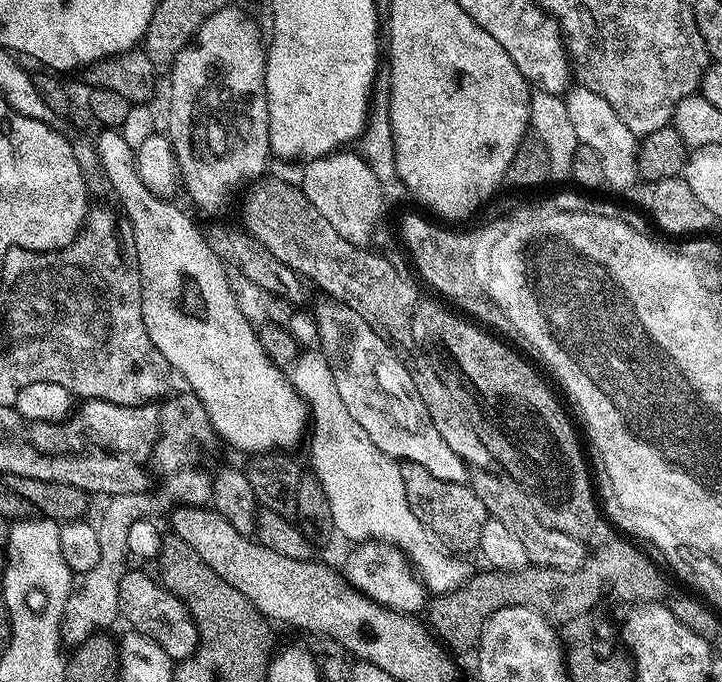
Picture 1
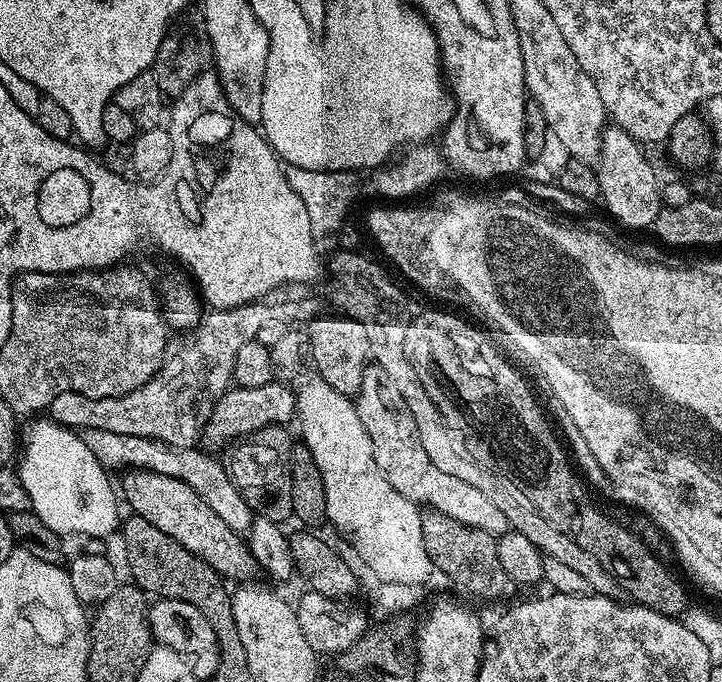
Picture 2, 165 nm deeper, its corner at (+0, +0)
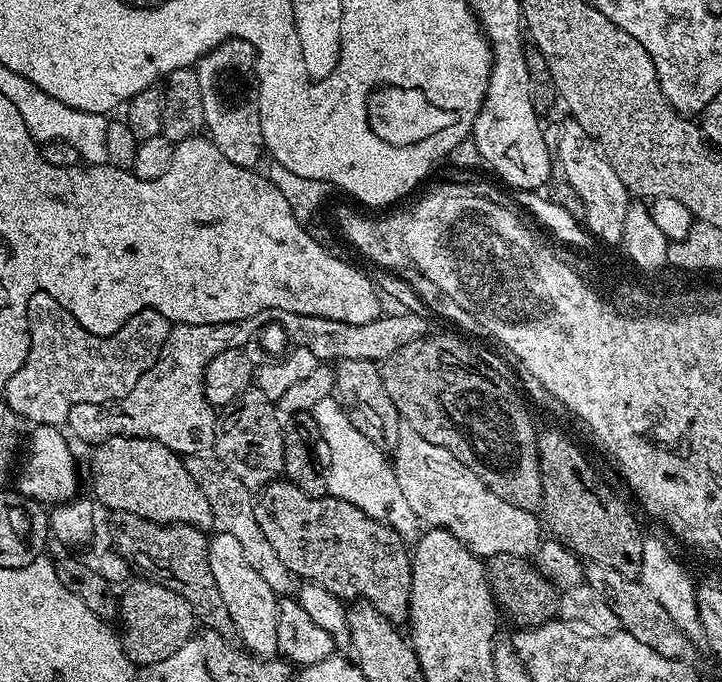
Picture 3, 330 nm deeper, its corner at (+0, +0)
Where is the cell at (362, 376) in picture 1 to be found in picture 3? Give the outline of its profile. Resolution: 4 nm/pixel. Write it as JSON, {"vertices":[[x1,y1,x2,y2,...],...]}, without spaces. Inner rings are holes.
{"vertices":[[404,426,390,463,398,478,398,487,410,510,414,510,417,521,424,523,425,520,425,525,445,528,481,558,498,554,531,557,535,553,542,539,541,521,533,513,506,502,506,498,498,498,498,494,494,494,474,470,462,466,450,450,426,442,422,434]]}

